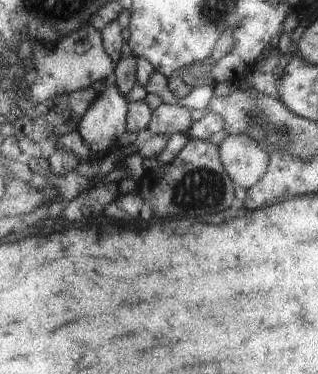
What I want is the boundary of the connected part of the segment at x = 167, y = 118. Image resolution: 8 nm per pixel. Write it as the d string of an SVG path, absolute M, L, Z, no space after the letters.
M161 104L153 111L153 117L148 128L133 139L143 145L152 137L164 133L182 133L182 135L186 136L190 131L190 127L201 116L203 116L203 113L198 113L196 110L192 111L188 107L180 107L180 105L175 104Z

